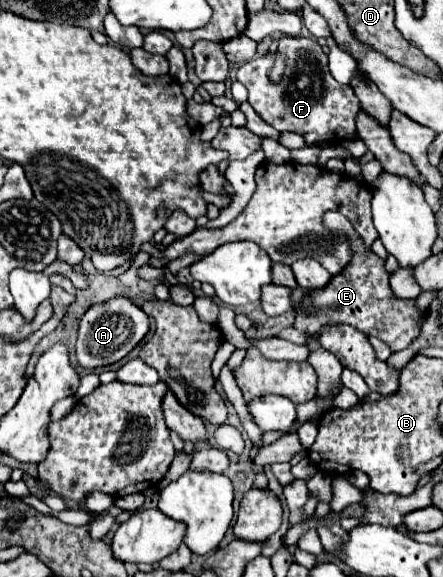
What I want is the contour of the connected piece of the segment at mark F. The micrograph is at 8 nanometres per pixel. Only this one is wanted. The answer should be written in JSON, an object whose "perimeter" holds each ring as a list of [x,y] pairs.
{"perimeter":[[[280,36],[278,56],[284,58],[284,76],[280,84],[268,80],[270,68],[274,68],[274,56],[254,58],[242,64],[236,72],[236,80],[248,90],[248,102],[256,114],[276,130],[294,130],[304,136],[306,146],[322,146],[344,142],[356,134],[356,114],[360,102],[348,84],[340,84],[332,78],[328,70],[328,56],[322,52],[320,44],[302,36]]]}

